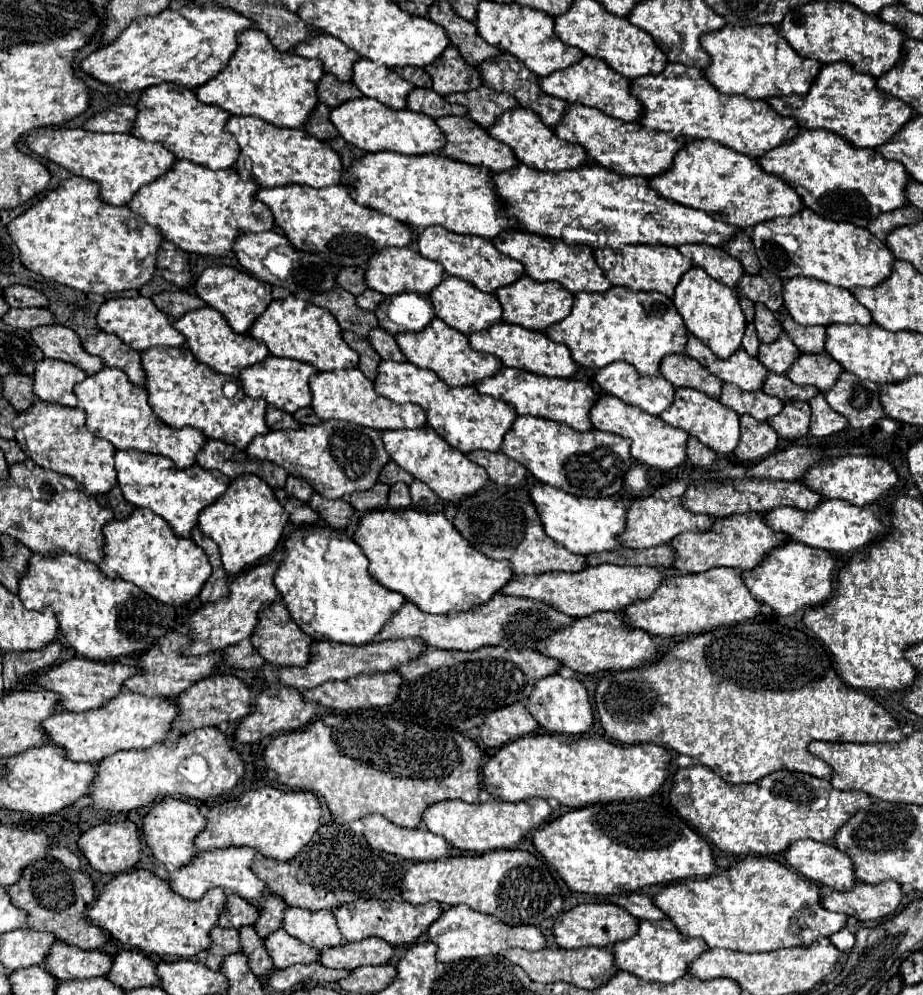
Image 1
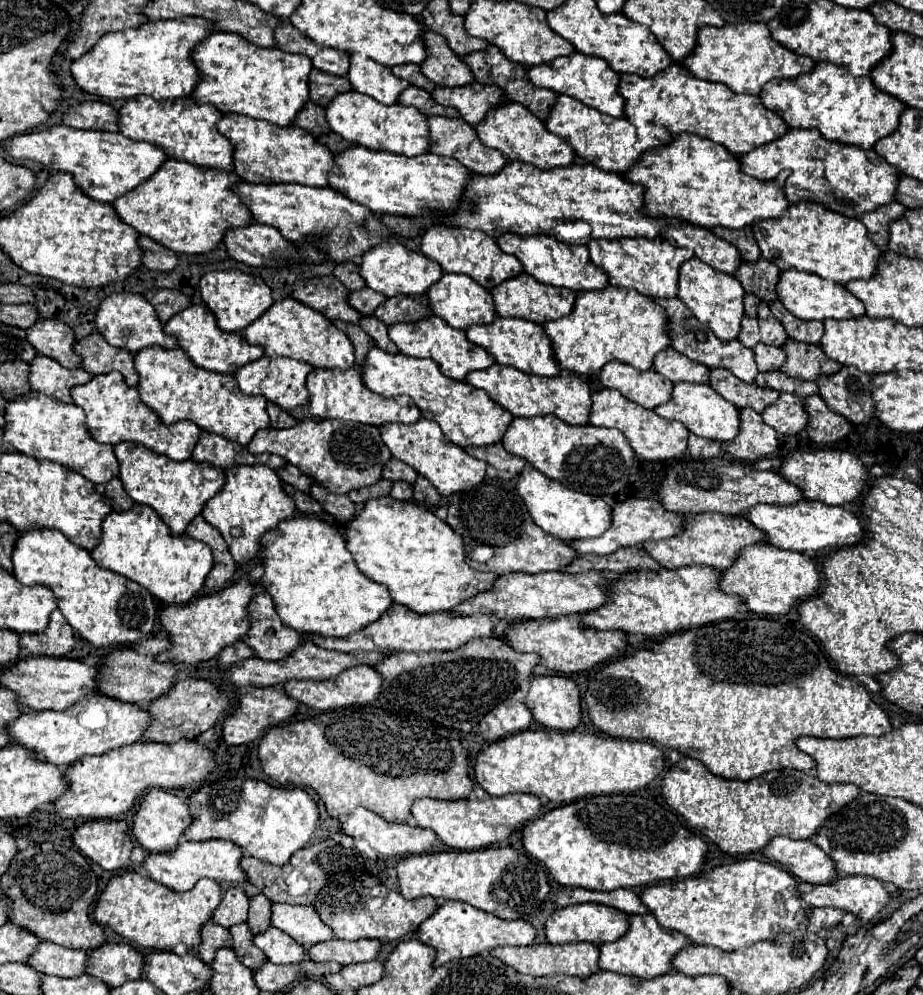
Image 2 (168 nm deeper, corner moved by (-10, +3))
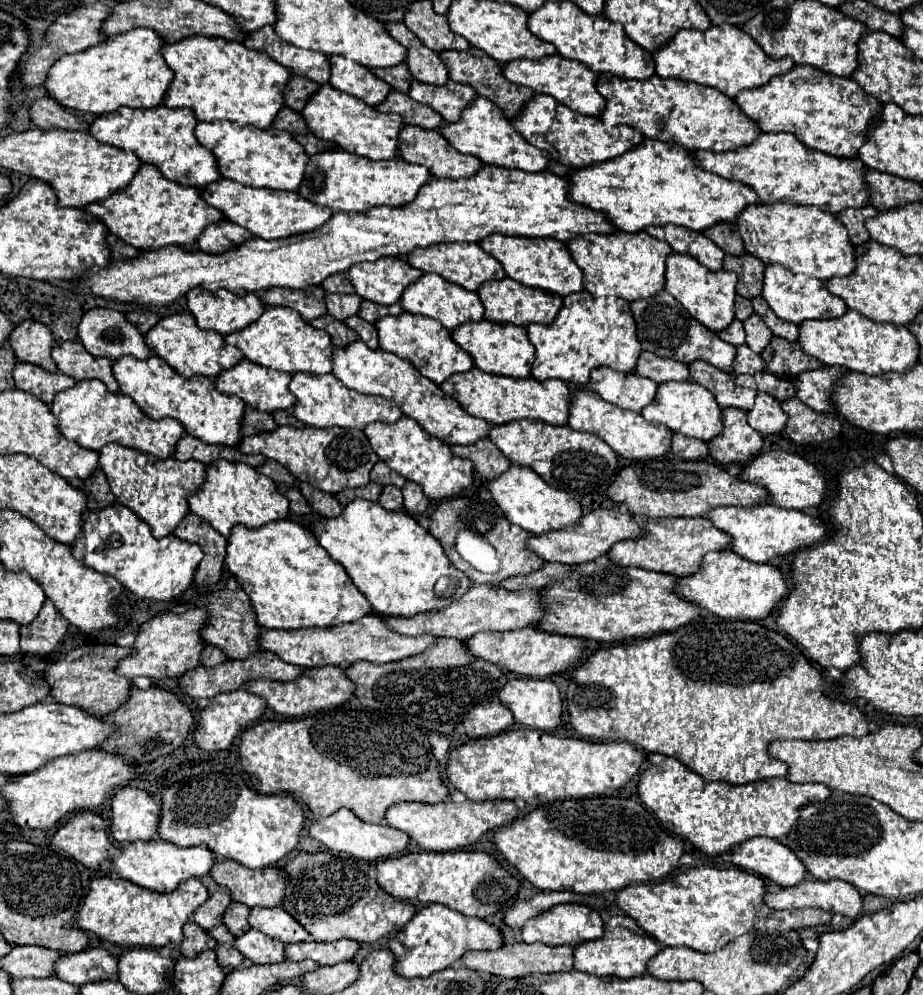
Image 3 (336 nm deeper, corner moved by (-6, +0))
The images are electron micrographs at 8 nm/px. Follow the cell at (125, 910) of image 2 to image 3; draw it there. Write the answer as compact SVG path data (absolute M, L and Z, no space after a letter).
M100 877L90 883L90 891L82 909L78 911L76 925L82 931L90 931L104 941L122 947L164 947L170 943L180 945L184 939L182 925L206 899L206 887L198 879L182 881L170 893L154 893L126 879Z

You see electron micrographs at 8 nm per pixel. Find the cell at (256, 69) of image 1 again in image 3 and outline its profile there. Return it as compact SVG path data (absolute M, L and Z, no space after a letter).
M192 35L162 47L162 55L166 65L174 71L174 79L162 103L166 107L188 107L198 121L228 119L238 125L268 129L284 105L282 91L292 71L260 51L250 51L240 41Z

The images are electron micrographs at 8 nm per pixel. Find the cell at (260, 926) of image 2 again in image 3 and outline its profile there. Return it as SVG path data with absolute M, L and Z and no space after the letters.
M230 903L230 907L224 911L224 925L234 937L240 937L244 931L250 929L248 911L250 909L246 909L242 903Z

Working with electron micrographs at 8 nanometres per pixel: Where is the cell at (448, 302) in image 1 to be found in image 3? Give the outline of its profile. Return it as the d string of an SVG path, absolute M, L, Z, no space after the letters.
M426 273L420 281L412 283L402 293L400 305L406 313L420 313L420 315L426 315L426 317L440 321L448 331L452 331L454 327L458 327L462 323L484 319L484 305L474 291L466 291L460 285L448 283L446 279L442 279L440 275L434 275L434 273Z

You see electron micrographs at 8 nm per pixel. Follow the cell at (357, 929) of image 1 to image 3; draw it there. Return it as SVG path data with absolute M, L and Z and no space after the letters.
M320 851L298 853L280 869L286 873L286 897L280 907L288 911L314 941L336 941L346 937L358 943L374 943L398 933L414 917L416 909L410 901L394 899L378 887L374 863Z

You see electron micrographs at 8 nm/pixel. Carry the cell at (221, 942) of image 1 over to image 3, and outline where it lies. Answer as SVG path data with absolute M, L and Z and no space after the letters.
M186 923L182 931L184 931L184 941L180 943L180 953L184 957L194 959L200 951L216 949L216 941L204 929L200 929L196 923Z

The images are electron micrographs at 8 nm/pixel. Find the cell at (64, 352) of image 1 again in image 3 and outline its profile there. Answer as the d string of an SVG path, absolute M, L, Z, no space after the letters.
M22 321L10 333L8 343L14 349L18 361L38 365L46 371L56 371L56 365L50 357L52 333L46 325L38 321Z

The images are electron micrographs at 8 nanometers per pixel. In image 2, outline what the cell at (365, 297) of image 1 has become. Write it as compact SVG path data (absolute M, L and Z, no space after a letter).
M362 288L358 292L350 292L350 304L364 314L372 314L380 304L386 302L386 296L382 296L380 292L374 292L372 288Z

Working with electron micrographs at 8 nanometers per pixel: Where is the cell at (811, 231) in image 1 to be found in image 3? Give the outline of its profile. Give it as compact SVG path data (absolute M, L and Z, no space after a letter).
M792 203L746 205L738 215L736 225L744 241L744 249L750 255L756 255L764 265L778 263L792 273L802 273L820 281L846 277L854 271L854 245L850 243L846 229L834 215L818 207Z

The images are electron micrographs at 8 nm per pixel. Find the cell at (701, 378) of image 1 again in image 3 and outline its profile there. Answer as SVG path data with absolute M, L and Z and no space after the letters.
M642 351L636 363L636 373L642 377L652 379L654 383L666 383L666 381L686 381L690 379L688 365L674 361L674 359L664 359L652 353Z

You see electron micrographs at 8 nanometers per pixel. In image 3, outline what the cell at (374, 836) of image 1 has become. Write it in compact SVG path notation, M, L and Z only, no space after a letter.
M338 809L336 813L332 813L330 817L322 817L316 819L314 823L310 823L308 827L308 835L316 841L320 841L322 845L326 845L332 851L340 851L340 853L348 853L350 857L358 857L364 861L376 861L376 859L386 859L386 857L398 857L406 851L408 845L408 837L402 831L396 831L394 827L388 825L370 825L360 821L356 815L352 815L348 809Z

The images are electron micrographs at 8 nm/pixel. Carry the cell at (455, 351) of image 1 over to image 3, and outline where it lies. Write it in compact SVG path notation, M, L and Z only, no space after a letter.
M402 313L398 317L382 317L374 327L378 331L378 347L382 351L390 351L402 359L408 359L424 377L430 377L430 381L434 381L436 385L440 385L454 373L464 373L472 369L470 355L454 343L450 331L444 329L436 319Z

